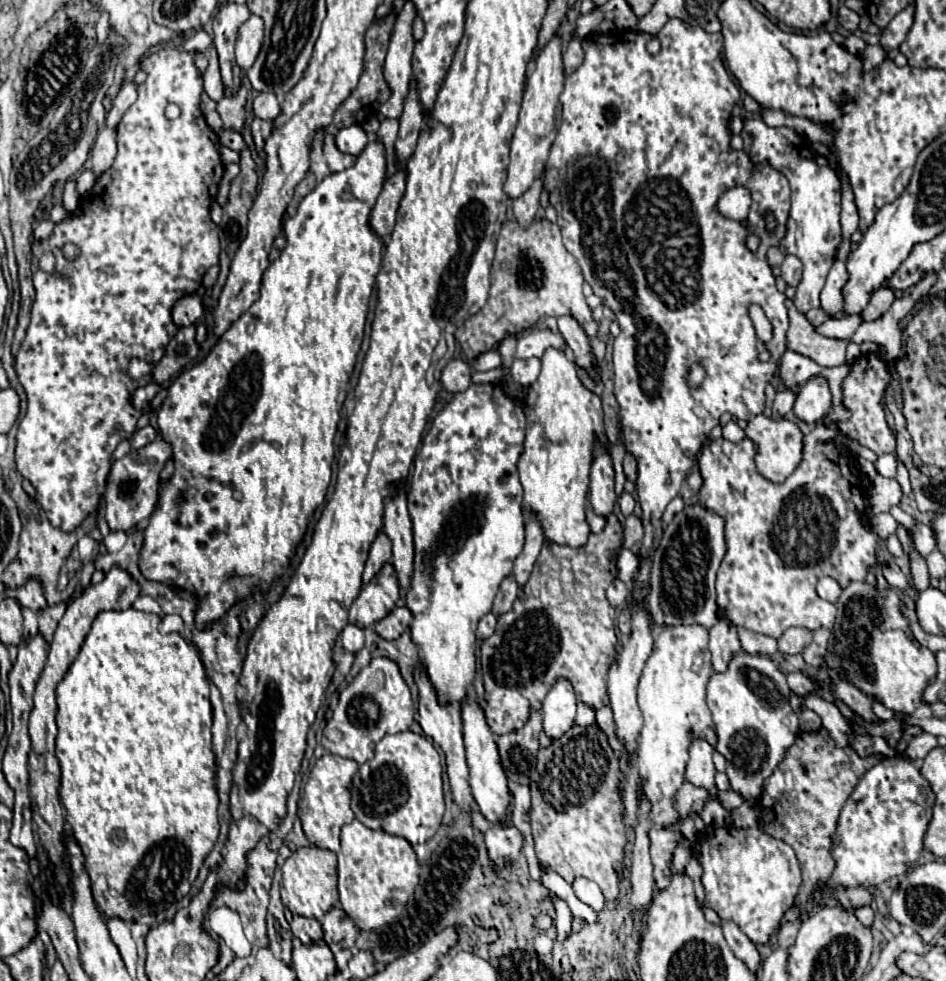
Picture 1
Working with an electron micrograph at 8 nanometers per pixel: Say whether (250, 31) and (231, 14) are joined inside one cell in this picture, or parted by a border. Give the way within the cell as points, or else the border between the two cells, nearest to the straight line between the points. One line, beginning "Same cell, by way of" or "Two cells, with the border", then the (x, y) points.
Two cells, with the border (235, 67), (235, 44), (238, 29), (253, 14)

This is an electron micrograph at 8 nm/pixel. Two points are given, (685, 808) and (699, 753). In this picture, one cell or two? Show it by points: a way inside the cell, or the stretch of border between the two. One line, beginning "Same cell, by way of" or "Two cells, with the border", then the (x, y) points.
Two cells, with the border (685, 782), (690, 782), (692, 783), (692, 785), (703, 787), (711, 793)

